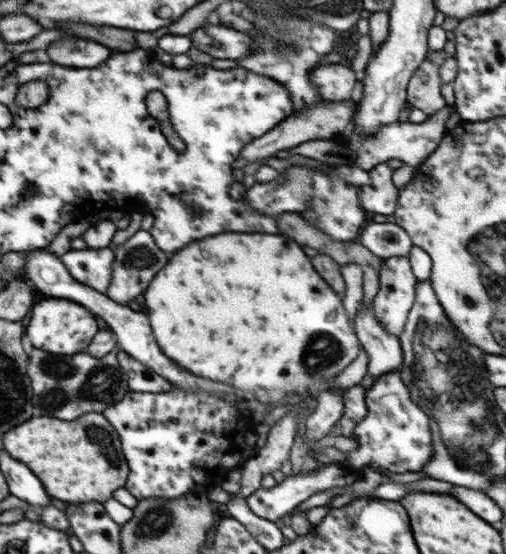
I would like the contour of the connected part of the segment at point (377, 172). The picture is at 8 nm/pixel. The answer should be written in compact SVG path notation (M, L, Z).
M381 163L374 166L369 173L370 184L359 186L361 207L366 211L389 216L395 212L397 203L399 203L398 188L393 185L391 176L394 169Z

